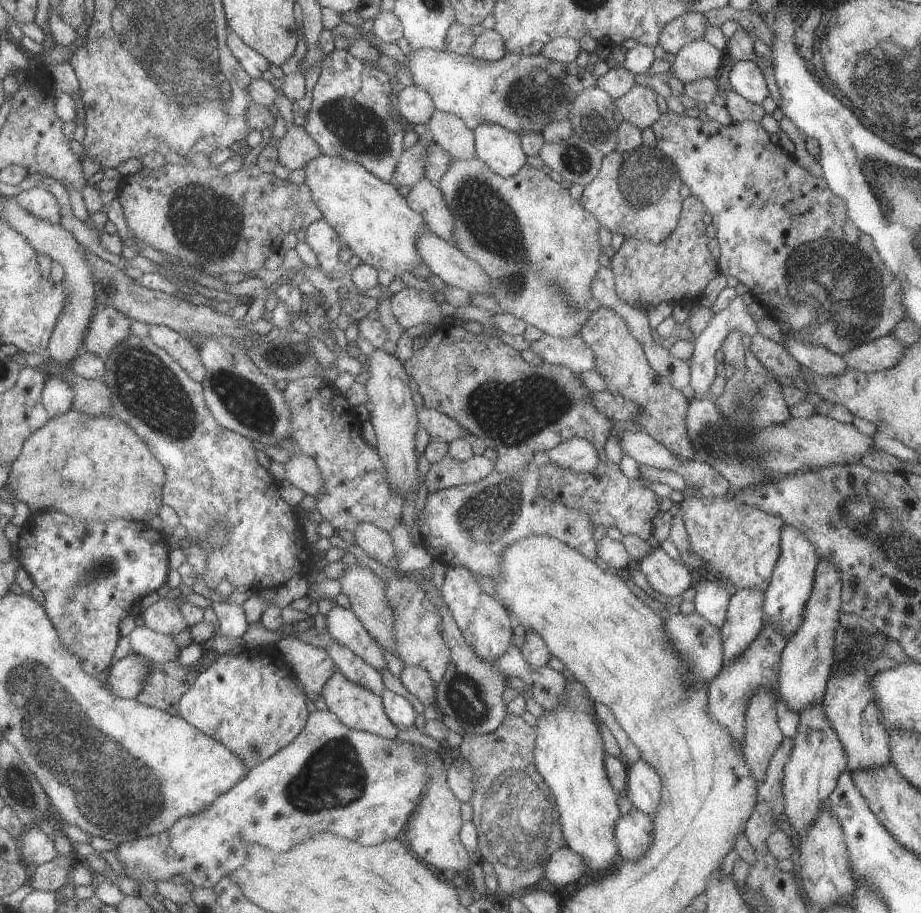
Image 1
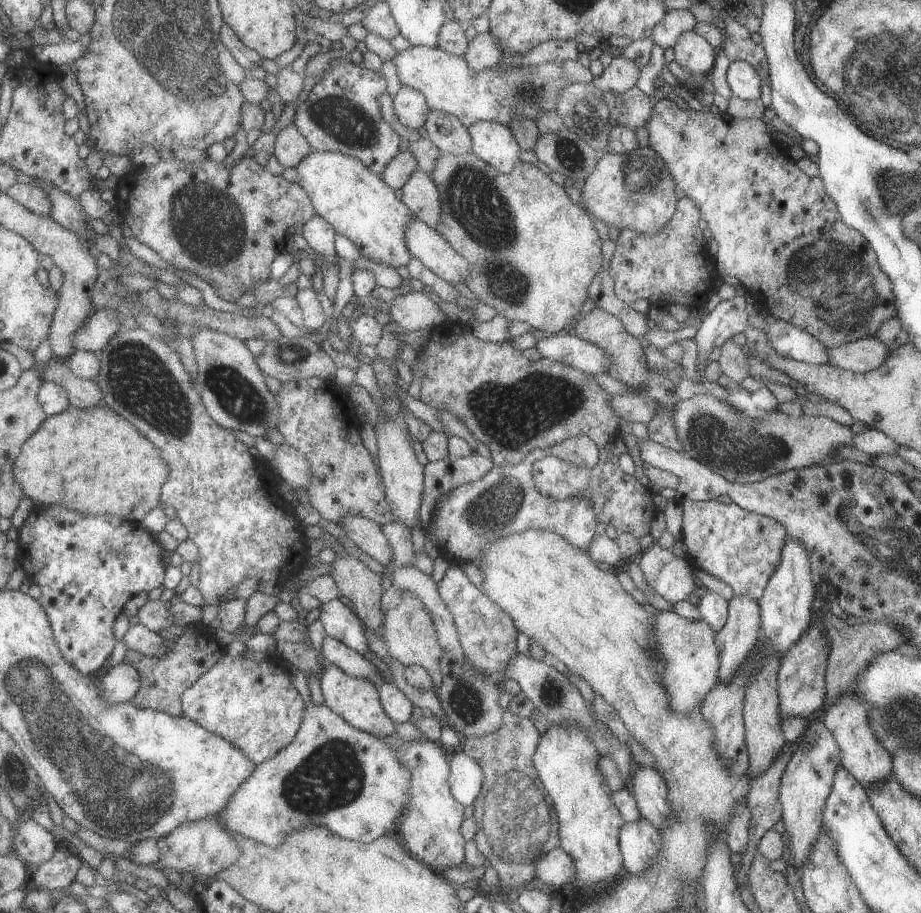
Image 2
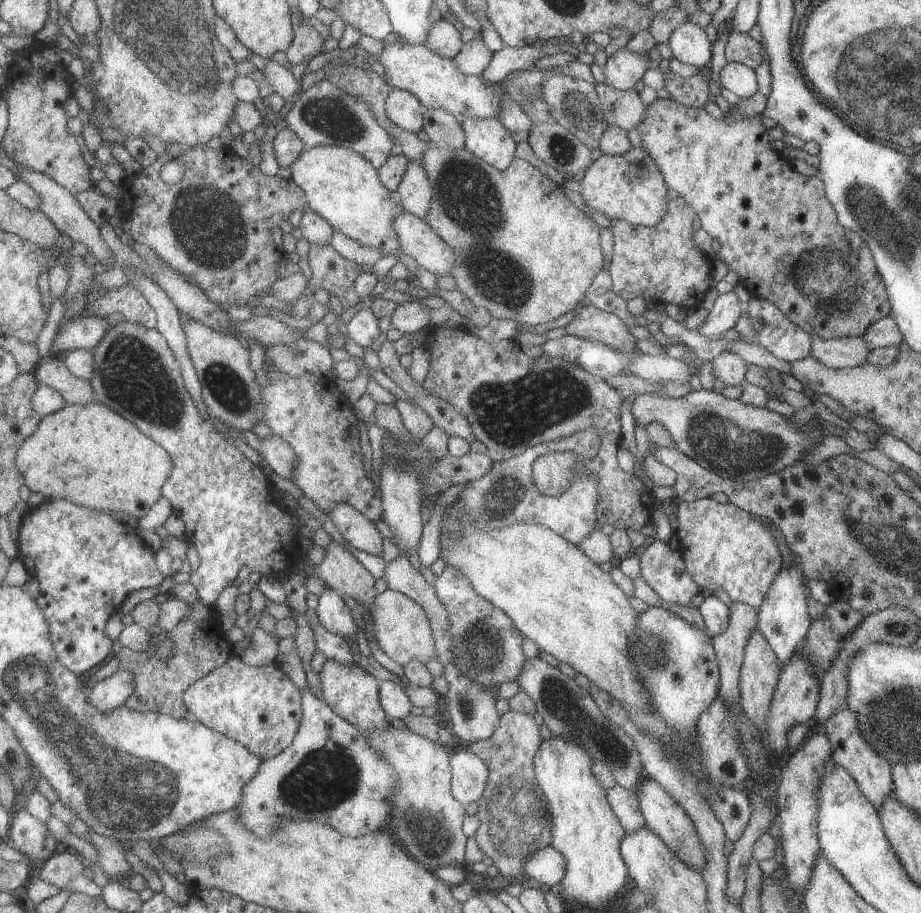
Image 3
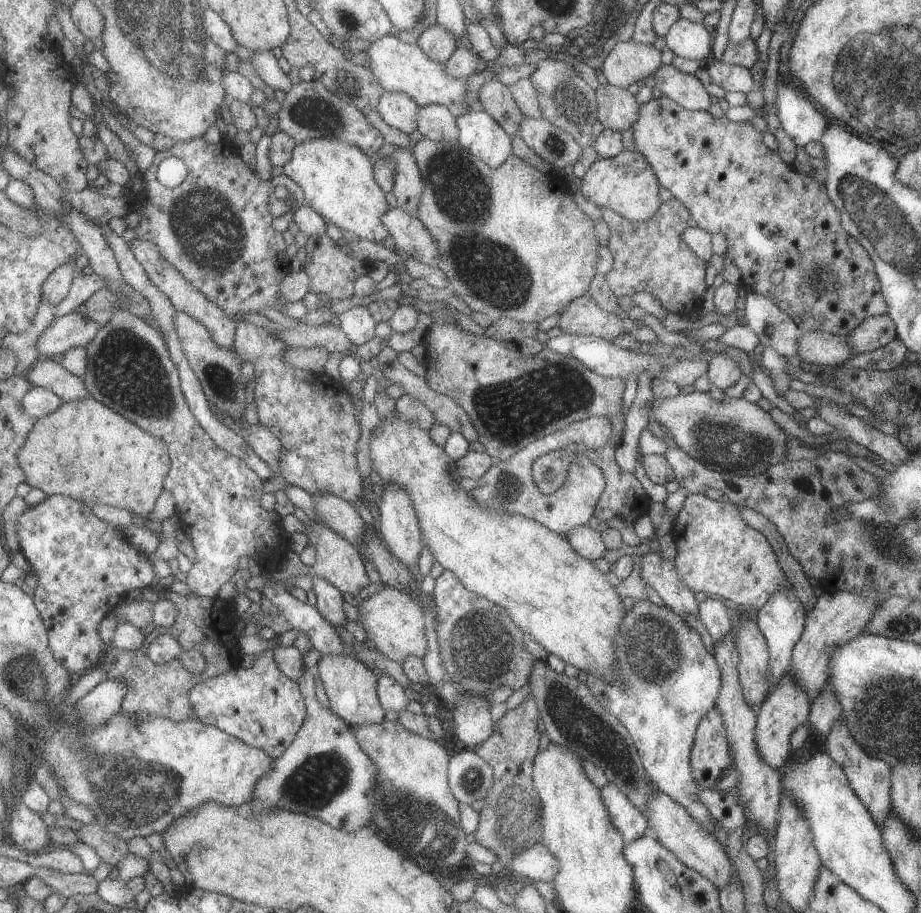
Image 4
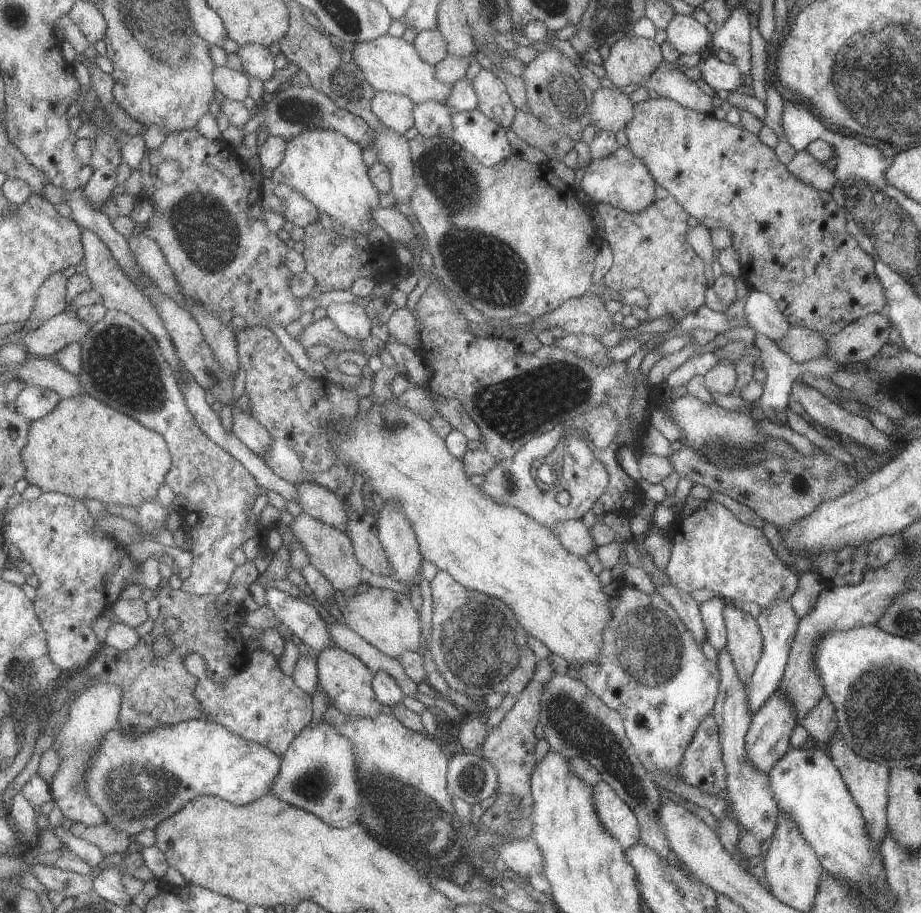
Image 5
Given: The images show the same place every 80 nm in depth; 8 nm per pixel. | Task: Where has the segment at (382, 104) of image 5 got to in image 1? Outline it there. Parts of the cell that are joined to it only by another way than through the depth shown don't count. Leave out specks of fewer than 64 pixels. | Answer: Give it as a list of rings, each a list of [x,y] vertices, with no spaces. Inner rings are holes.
[[[416,85],[405,87],[393,100],[401,116],[413,126],[428,124],[436,110],[432,95]]]

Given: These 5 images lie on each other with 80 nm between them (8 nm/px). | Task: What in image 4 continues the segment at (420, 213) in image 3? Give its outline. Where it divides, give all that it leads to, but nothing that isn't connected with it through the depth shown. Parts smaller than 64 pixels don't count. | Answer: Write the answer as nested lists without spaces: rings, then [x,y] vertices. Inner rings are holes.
[[[400,147],[390,158],[397,162],[397,175],[392,189],[397,197],[397,206],[416,216],[417,206],[425,189],[420,167],[415,156]]]

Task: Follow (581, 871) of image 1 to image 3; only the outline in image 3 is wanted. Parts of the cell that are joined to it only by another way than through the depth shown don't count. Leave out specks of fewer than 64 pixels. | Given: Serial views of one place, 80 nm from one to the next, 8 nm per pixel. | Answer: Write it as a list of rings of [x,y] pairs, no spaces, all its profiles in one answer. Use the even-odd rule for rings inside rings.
[[[552,845],[544,847],[542,850],[536,851],[532,856],[524,861],[523,864],[525,874],[530,878],[534,878],[538,884],[548,884],[548,886],[554,886],[554,884],[561,883],[566,874],[567,862],[564,855]]]

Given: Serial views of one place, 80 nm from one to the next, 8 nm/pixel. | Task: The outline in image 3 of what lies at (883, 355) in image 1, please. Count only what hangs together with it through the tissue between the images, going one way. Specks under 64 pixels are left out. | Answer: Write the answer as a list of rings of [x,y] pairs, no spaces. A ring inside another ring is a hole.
[[[813,337],[811,356],[833,369],[865,365],[872,350],[862,337],[823,339]]]

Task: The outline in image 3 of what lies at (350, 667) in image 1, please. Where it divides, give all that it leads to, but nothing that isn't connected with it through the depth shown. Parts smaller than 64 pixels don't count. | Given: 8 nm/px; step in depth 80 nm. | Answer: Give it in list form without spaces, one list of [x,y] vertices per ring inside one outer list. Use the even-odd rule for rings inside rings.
[[[308,616],[309,630],[314,630],[311,632],[313,641],[317,648],[319,648],[328,659],[334,659],[339,663],[344,663],[345,665],[356,665],[354,661],[354,651],[352,647],[348,644],[346,639],[340,635],[329,633],[324,625],[319,621],[316,616]]]

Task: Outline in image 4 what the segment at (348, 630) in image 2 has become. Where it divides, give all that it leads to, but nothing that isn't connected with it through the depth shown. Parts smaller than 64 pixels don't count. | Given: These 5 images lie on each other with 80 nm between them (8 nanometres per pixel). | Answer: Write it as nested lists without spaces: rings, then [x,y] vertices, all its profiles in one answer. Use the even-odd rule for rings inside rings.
[[[320,577],[312,578],[313,590],[317,596],[316,608],[320,611],[321,617],[327,620],[333,627],[344,627],[348,619],[344,613],[343,593],[333,584]]]

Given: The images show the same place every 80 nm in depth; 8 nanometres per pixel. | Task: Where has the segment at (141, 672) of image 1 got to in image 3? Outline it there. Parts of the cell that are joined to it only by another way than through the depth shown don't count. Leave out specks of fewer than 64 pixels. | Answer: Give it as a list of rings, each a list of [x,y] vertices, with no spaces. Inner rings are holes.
[[[118,669],[111,676],[95,683],[89,692],[89,701],[100,712],[110,712],[124,705],[134,692],[135,680],[129,670]]]

